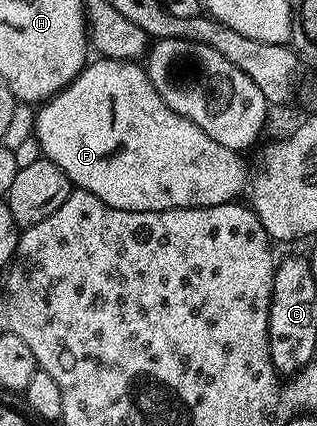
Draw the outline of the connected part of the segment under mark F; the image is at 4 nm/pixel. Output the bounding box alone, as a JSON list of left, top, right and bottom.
[37,59,249,213]

